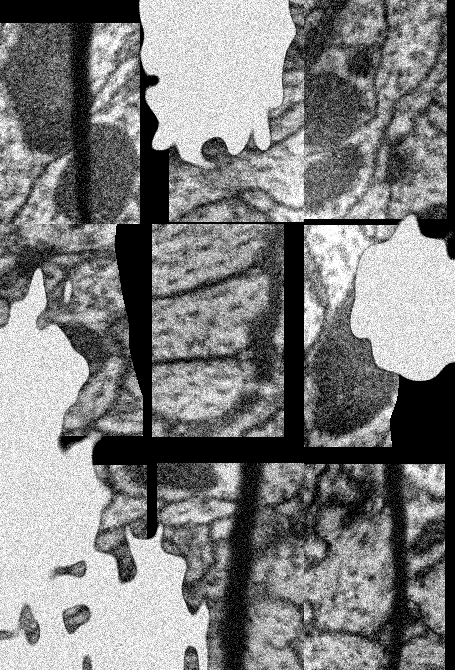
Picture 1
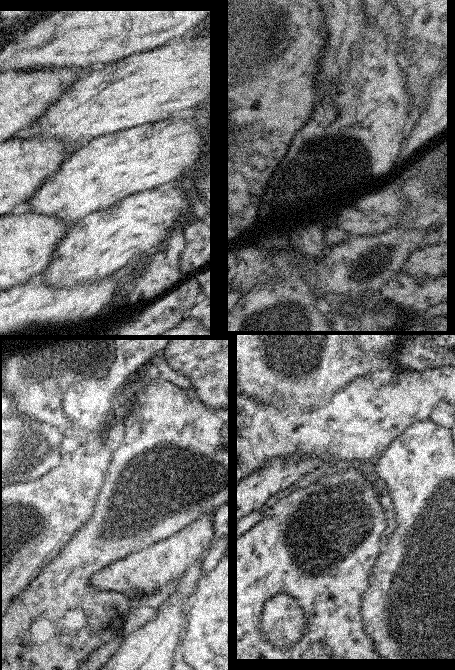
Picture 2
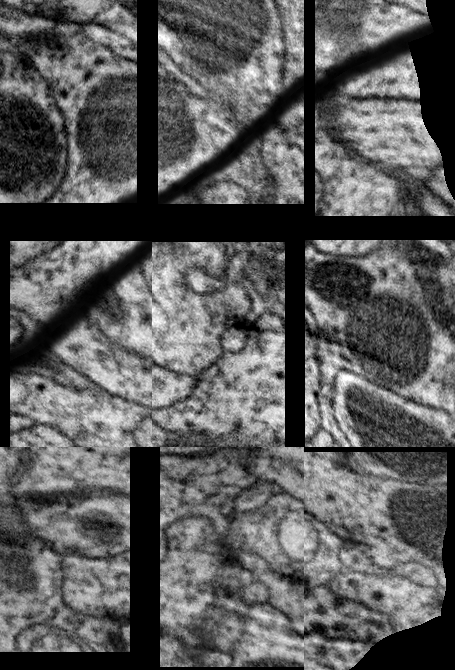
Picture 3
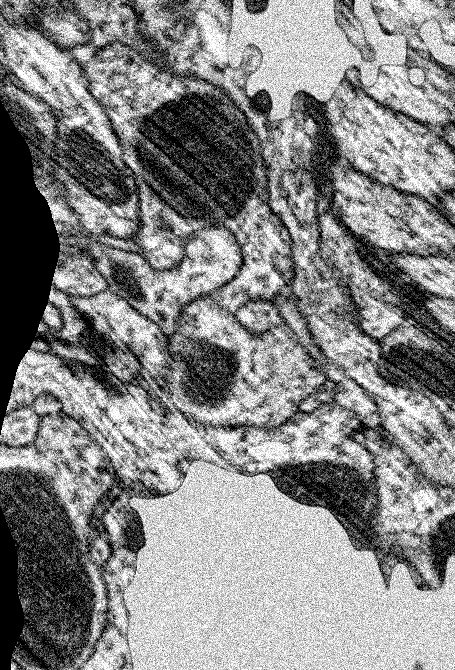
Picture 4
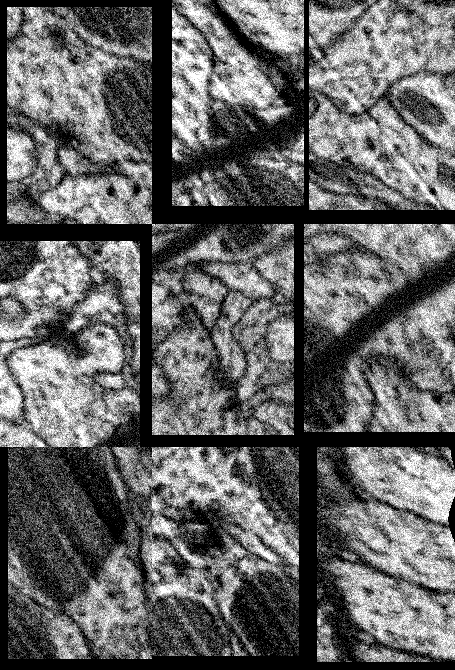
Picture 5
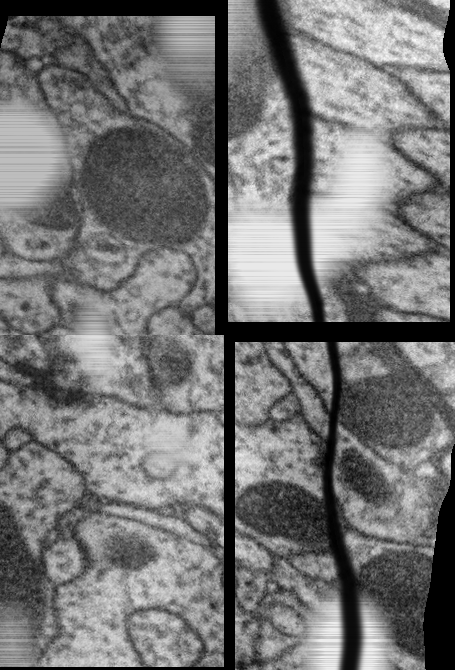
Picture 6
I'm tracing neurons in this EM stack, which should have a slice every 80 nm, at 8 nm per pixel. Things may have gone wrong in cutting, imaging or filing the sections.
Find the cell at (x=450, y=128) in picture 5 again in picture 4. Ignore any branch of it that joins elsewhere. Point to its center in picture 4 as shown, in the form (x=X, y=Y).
(x=211, y=259)

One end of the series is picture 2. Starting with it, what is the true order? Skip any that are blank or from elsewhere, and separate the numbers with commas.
2, 4, 6, 1, 5, 3

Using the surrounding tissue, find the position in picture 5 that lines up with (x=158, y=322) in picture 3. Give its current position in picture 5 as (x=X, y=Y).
(x=56, y=405)

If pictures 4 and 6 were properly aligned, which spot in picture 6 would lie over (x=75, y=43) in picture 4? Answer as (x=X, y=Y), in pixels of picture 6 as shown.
(x=30, y=50)

